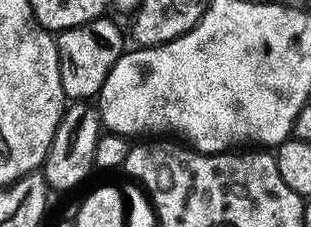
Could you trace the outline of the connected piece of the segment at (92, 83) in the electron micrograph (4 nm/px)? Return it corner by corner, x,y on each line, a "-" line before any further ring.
103,16
94,22
89,22
83,26
76,28
68,28
61,31
57,35
58,43
58,63
60,64
60,84
64,88
67,99
70,100
94,100
102,90
104,80
108,80
108,72
112,72
112,68
116,64
116,60
120,60
124,53
124,45
122,46
122,34
124,38
124,30
117,26
114,22
109,22
109,17

